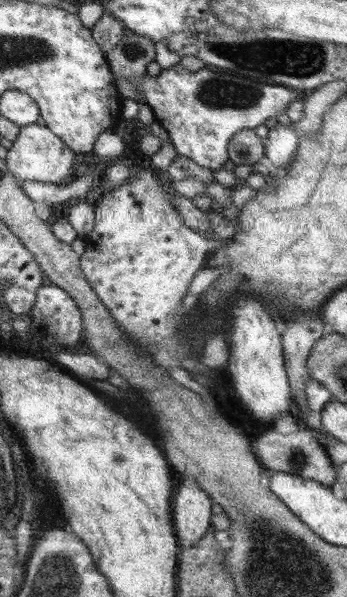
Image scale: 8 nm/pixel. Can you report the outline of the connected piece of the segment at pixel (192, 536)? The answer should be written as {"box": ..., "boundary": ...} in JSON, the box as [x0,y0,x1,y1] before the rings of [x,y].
{"box":[175,481,215,548],"boundary":[[[184,481],[177,486],[175,495],[175,526],[179,534],[180,547],[189,548],[199,543],[212,528],[211,518],[215,502],[211,494],[192,482]]]}

